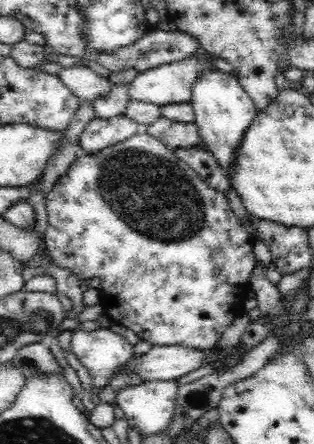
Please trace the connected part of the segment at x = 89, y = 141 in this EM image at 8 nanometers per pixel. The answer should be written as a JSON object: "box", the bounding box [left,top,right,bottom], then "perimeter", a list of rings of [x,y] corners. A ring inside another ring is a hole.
{"box":[79,114,140,154],"perimeter":[[[125,114],[107,119],[92,119],[79,138],[79,146],[86,154],[96,153],[128,140],[139,131],[140,124]]]}

